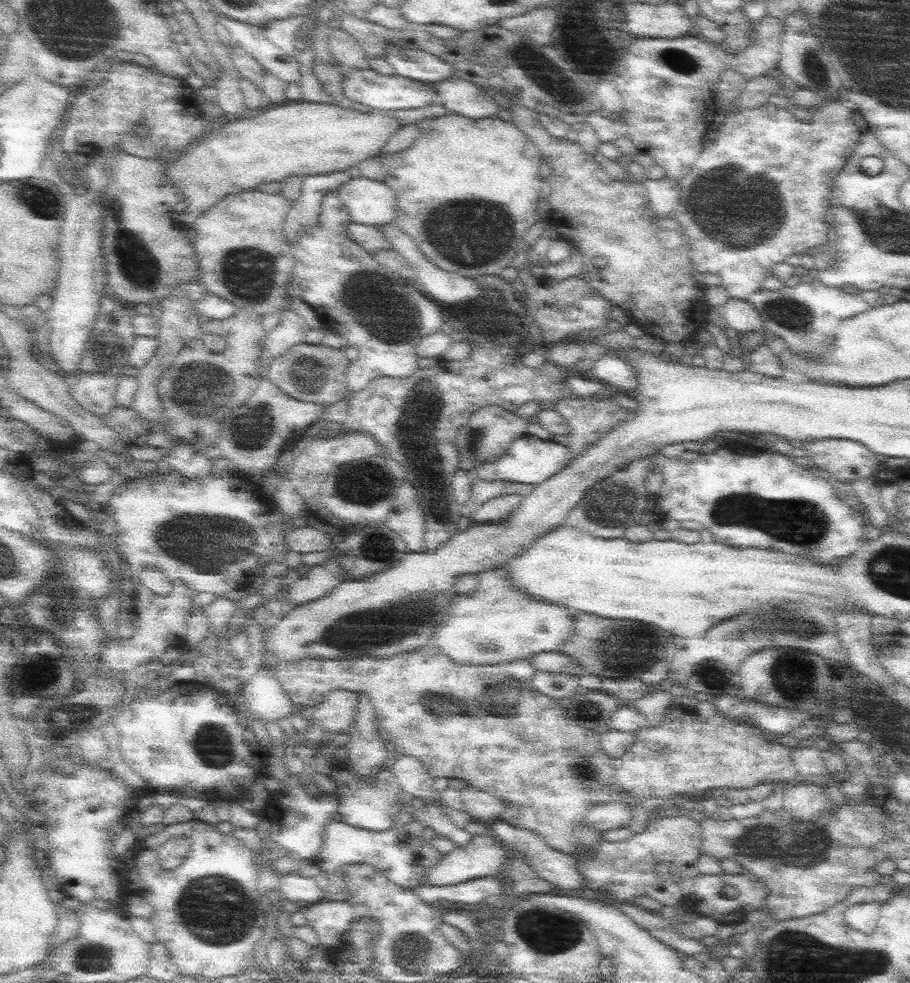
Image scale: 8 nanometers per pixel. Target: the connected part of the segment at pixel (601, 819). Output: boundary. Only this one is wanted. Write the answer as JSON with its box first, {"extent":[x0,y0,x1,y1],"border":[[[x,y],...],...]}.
{"extent":[583,801,634,834],"border":[[[612,801],[590,809],[587,816],[583,818],[585,820],[583,824],[604,834],[607,830],[630,826],[630,820],[634,815],[633,807],[622,801]]]}

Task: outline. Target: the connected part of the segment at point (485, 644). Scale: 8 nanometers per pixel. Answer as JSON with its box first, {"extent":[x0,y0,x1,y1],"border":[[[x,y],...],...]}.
{"extent":[436,570,574,665],"border":[[[506,570],[480,572],[478,590],[474,596],[458,596],[456,606],[452,604],[446,622],[438,626],[436,648],[446,654],[457,665],[476,664],[504,665],[517,660],[560,651],[564,643],[574,635],[574,616],[566,606],[554,606],[550,602],[523,593],[510,582]]]}

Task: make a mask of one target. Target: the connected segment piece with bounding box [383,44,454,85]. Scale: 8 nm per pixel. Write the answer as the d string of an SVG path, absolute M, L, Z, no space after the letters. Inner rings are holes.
M395 44L388 45L383 57L390 62L399 75L431 85L452 77L454 70L452 64L432 54L426 54L424 50L405 48Z

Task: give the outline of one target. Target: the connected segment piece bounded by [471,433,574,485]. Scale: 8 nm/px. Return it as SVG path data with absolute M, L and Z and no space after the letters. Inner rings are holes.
M525 433L516 439L512 446L496 460L492 462L482 461L475 466L472 476L476 476L486 482L501 480L506 482L537 485L548 478L552 478L557 472L566 469L568 463L574 459L570 447L561 439L542 440Z

